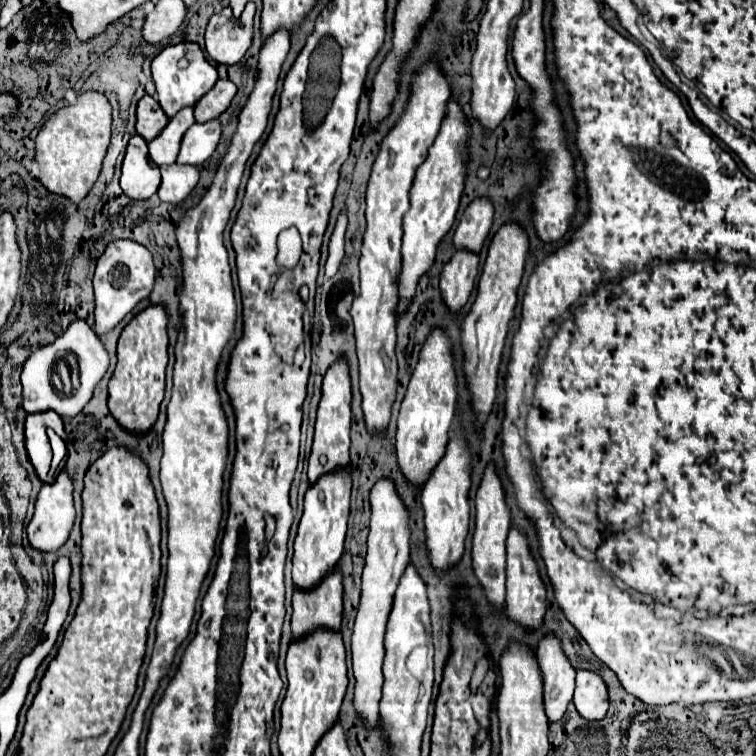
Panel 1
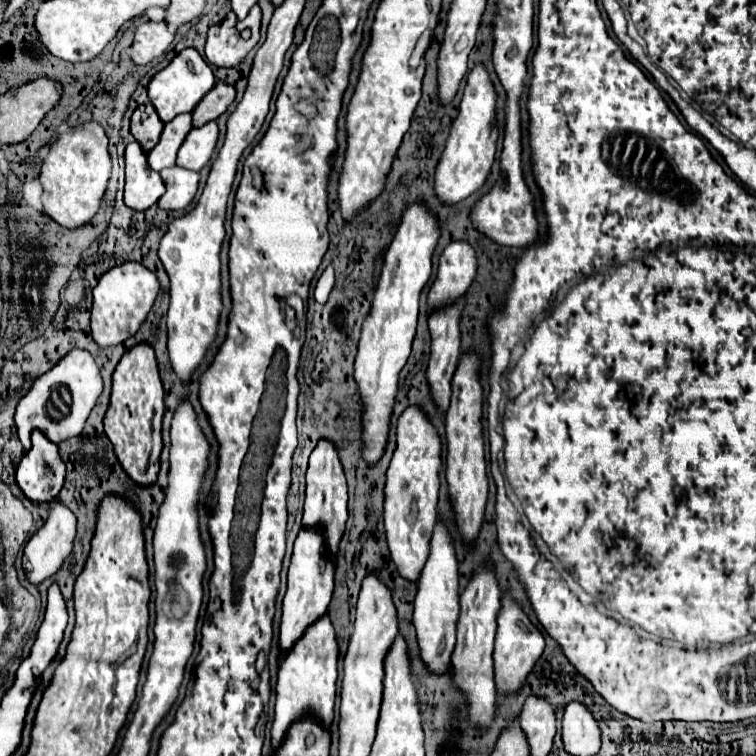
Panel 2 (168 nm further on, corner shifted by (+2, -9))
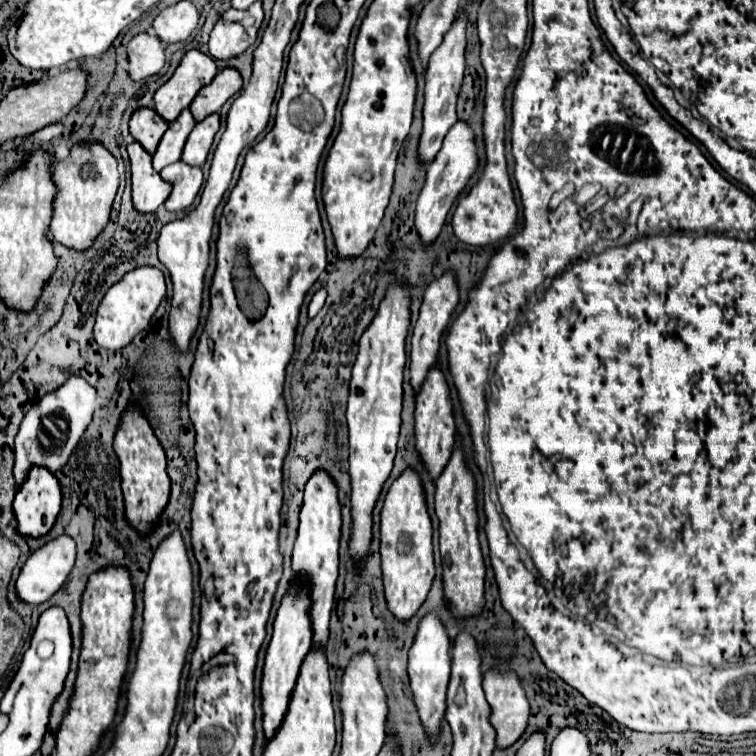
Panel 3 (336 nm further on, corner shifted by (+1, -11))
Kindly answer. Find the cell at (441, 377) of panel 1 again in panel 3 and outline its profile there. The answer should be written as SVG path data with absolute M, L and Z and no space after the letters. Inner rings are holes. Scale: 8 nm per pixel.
M406 469L392 485L382 507L380 525L380 553L382 553L382 581L386 605L392 617L400 623L408 623L420 605L424 603L430 585L434 581L434 555L432 555L432 525L426 511L424 491L420 477Z

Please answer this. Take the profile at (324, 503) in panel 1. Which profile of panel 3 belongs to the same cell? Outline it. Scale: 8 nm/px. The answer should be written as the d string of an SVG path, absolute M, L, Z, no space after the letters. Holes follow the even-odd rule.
M294 585L286 595L284 601L278 609L276 621L274 621L274 633L266 649L266 663L264 663L264 677L262 677L262 727L264 727L264 737L270 741L276 733L276 729L282 725L284 715L288 711L290 695L296 685L300 667L304 663L304 657L310 651L312 643L312 625L308 619L308 587L306 585Z

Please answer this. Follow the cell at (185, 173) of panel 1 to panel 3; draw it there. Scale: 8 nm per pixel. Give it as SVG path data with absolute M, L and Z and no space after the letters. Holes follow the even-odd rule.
M176 161L168 167L164 167L160 171L162 179L172 183L174 189L170 193L170 197L166 199L164 207L168 211L184 211L186 207L190 207L200 191L202 185L202 169L200 167L192 167L184 161Z

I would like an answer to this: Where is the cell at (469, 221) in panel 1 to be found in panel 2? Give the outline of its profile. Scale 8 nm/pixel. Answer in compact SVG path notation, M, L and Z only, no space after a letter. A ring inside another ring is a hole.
M455 241L445 247L439 259L437 279L429 291L429 313L435 307L461 297L477 273L477 255L469 241Z

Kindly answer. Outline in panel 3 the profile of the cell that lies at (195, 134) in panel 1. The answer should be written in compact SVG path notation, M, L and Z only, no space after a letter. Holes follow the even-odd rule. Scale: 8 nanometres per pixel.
M218 113L208 115L204 121L200 121L192 129L192 133L188 135L188 141L186 141L184 153L182 153L182 161L186 161L188 165L202 167L206 157L208 157L214 135L218 133L218 125L220 125L220 115Z

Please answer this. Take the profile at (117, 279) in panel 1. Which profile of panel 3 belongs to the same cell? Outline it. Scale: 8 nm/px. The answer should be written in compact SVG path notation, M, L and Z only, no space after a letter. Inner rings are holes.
M138 267L130 273L126 273L120 283L112 285L108 293L104 295L100 307L98 307L98 317L94 325L94 339L100 347L104 349L124 349L126 345L132 343L132 339L144 331L156 313L160 301L166 295L166 285L164 285L164 273L158 267Z

